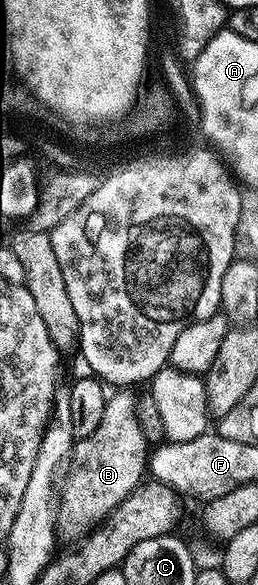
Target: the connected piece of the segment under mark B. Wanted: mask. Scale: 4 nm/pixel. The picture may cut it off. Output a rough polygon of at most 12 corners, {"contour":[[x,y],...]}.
{"contour":[[116,389],[63,479],[58,537],[100,526],[144,481],[137,398]]}

